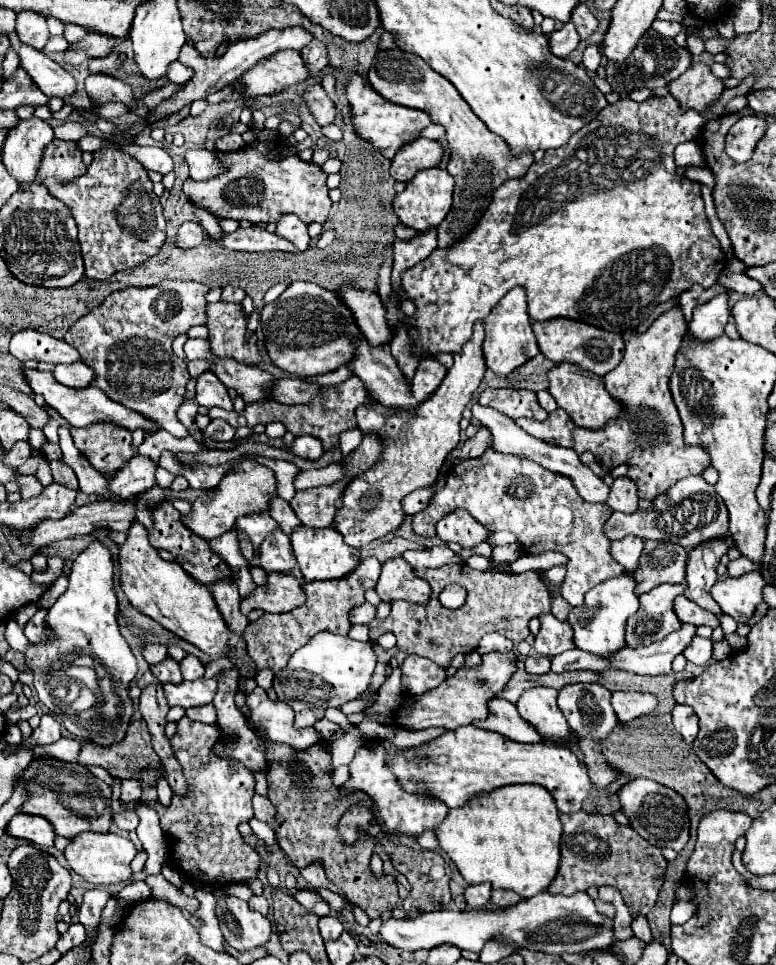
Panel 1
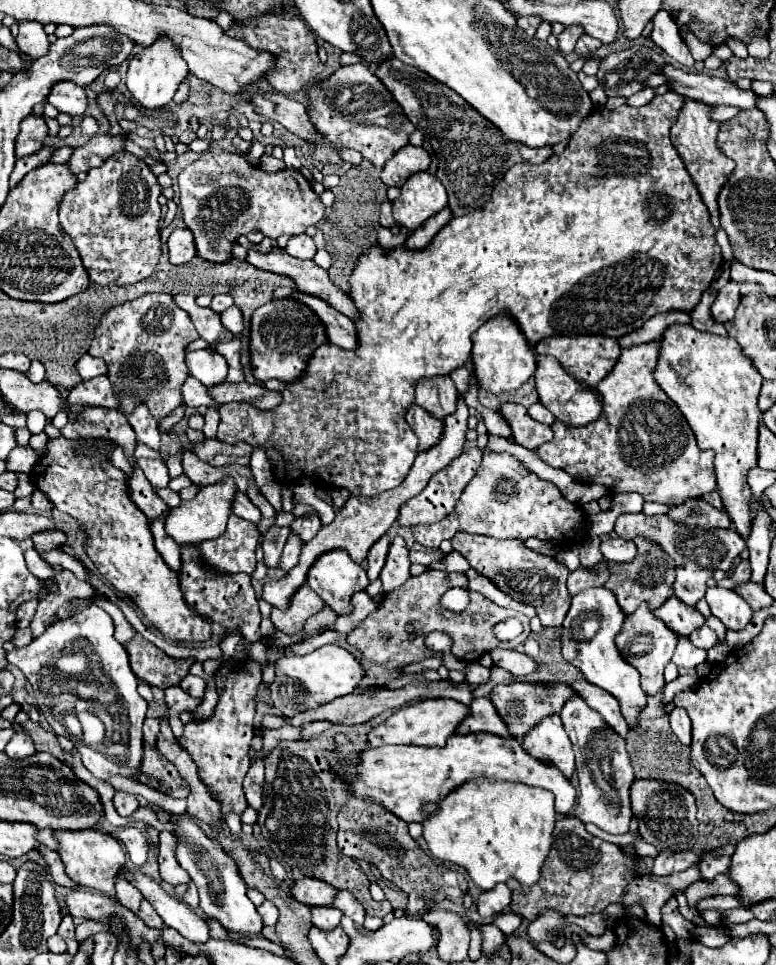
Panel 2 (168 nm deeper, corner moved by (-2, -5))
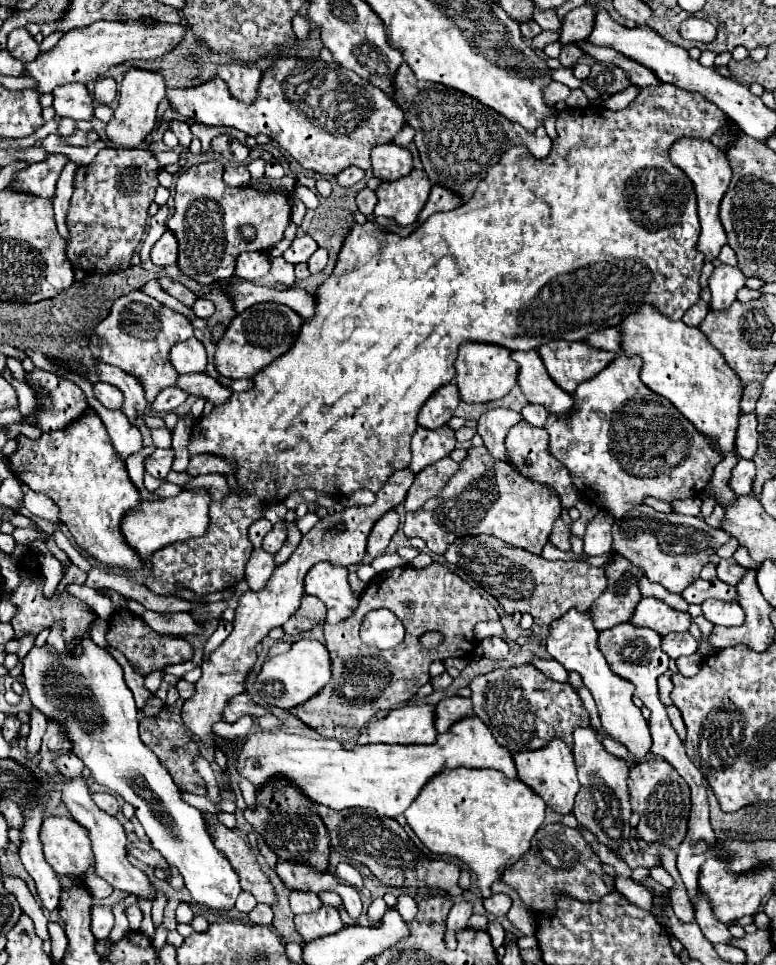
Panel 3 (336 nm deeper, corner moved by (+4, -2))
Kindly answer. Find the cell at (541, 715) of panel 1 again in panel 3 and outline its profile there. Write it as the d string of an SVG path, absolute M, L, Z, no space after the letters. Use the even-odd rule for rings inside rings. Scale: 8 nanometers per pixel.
M553 739L547 747L543 747L543 751L521 751L513 757L513 761L515 761L519 781L523 781L539 797L543 797L547 807L551 807L555 813L561 815L569 815L573 811L575 795L579 791L579 781L577 781L573 755L561 739Z

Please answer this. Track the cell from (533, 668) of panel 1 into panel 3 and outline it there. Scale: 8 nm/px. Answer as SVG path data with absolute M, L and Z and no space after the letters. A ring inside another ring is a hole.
M487 637L481 641L481 645L485 649L485 657L491 659L503 659L509 653L509 645L501 637Z

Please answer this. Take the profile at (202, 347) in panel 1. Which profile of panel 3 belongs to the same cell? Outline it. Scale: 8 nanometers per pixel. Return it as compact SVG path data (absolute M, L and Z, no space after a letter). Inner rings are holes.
M191 337L191 339L175 343L171 347L169 361L179 375L201 373L207 365L207 353L205 353L205 347L201 345L201 341L197 337Z

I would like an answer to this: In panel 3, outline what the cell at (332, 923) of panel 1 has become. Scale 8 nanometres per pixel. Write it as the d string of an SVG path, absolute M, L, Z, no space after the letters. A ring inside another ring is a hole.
M291 891L289 893L289 903L291 903L291 911L295 915L299 913L311 913L311 911L317 911L321 907L321 901L317 897L317 893L313 891Z

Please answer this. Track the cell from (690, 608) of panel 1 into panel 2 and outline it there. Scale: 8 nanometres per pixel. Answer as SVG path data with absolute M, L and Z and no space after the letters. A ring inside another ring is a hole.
M669 598L669 602L665 602L663 606L659 606L655 610L655 614L665 620L665 624L677 632L679 636L687 636L693 630L701 628L705 624L705 616L701 612L697 612L695 608L685 606L679 598Z

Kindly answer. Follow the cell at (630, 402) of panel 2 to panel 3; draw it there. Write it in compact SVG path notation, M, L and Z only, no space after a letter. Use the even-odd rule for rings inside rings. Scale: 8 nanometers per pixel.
M617 355L607 369L577 387L573 397L575 407L567 419L549 415L545 423L551 437L549 451L567 467L581 497L609 511L615 519L641 505L649 495L661 501L701 495L715 465L723 459L713 449L711 437L699 433L667 399L641 383L639 371L639 359ZM671 423L675 423L675 439L683 435L683 457L665 457L671 449L657 449L663 429ZM645 445L651 445L651 451ZM631 473L643 473L643 477Z

